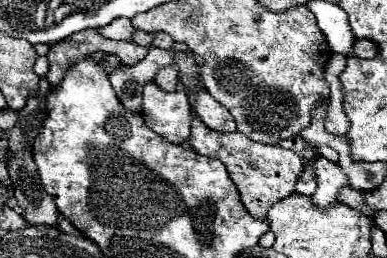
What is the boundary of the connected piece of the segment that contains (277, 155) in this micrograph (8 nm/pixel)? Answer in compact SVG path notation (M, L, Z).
M193 117L191 121L191 147L205 157L213 157L225 163L229 177L237 185L241 193L241 201L245 209L253 217L267 217L267 211L273 207L273 203L285 199L295 191L295 181L301 173L303 157L301 153L287 151L283 147L263 145L257 141L251 141L249 137L239 137L239 133L219 133L203 125L199 119Z

